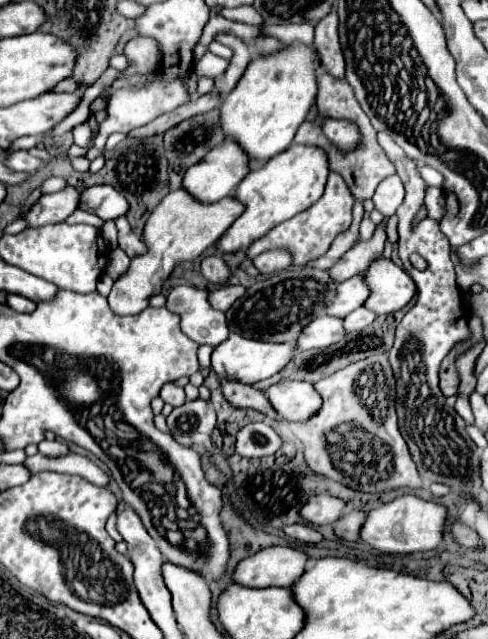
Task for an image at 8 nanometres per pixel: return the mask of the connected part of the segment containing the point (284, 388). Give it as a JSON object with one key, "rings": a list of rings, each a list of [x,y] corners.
{"rings":[[[281,379],[265,393],[273,409],[289,421],[305,421],[321,407],[321,397],[307,381]]]}

